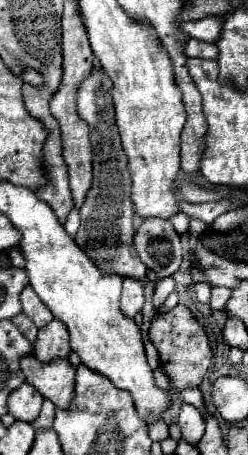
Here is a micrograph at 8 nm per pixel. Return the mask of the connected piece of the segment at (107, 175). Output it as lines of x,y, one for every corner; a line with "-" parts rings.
92,69
90,75
80,83
78,89
78,115
90,127
90,141
94,151
94,181
88,197
80,209
82,223
76,235
78,247
106,273
118,273
122,277
138,279
142,285
148,283
148,269
140,261
138,251
134,249
134,225
132,225
132,199
130,199
130,173
126,169
128,161
120,145
118,127
114,121
112,105
112,81
104,69

